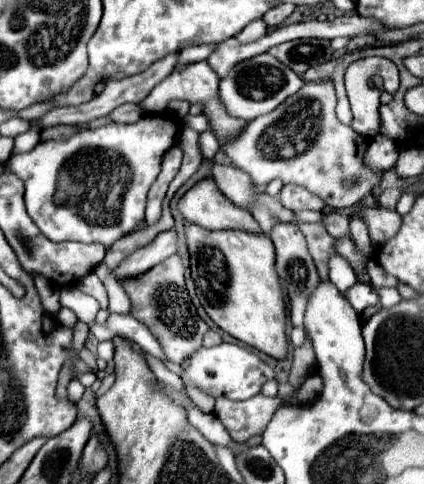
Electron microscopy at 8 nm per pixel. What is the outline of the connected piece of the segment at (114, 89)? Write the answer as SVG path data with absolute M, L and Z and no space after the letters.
M179 52L175 54L169 54L165 56L163 60L151 64L151 68L147 68L145 72L141 74L135 74L135 76L129 76L127 80L115 80L111 84L107 84L107 88L95 96L93 100L89 100L87 104L81 104L81 106L61 106L61 108L55 108L51 110L49 114L45 114L39 122L41 122L41 128L51 128L51 126L57 126L57 124L77 124L77 122L91 122L95 118L101 118L101 116L107 116L111 110L115 110L117 106L125 104L125 102L131 102L131 104L141 104L141 100L165 78L173 72L175 64L177 64L177 58L179 58Z

